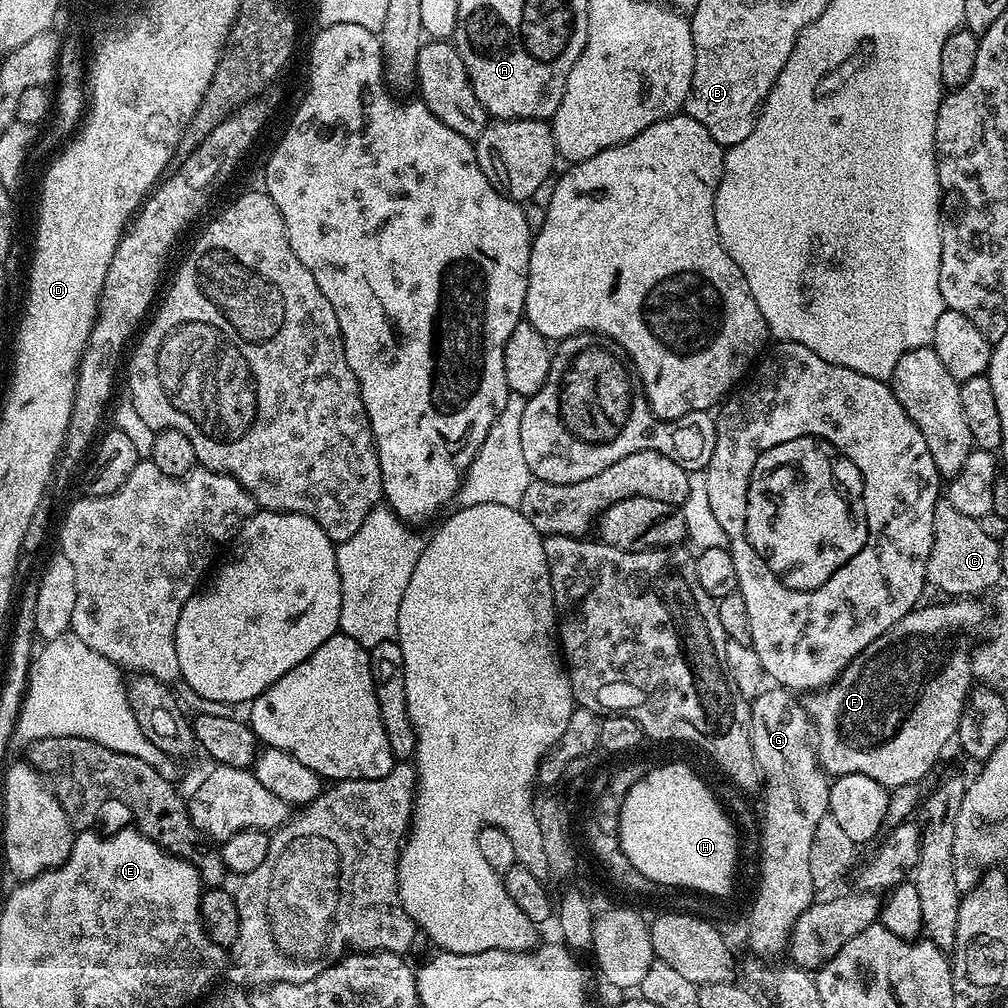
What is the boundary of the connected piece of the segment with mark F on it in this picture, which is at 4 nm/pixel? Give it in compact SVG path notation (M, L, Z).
M948 598L943 602L945 604L926 605L927 603L925 603L915 610L907 612L898 622L894 622L894 626L890 626L890 630L886 630L886 634L874 638L874 642L870 642L870 646L866 646L866 650L859 652L848 663L846 670L842 670L840 677L823 689L824 700L818 701L814 706L811 705L810 712L814 717L814 728L818 733L818 755L821 765L829 777L866 774L870 778L874 778L874 782L878 782L883 788L889 790L901 788L907 784L919 785L920 779L935 766L936 759L943 754L944 747L950 742L953 743L959 730L959 720L962 718L968 702L969 693L974 688L974 660L970 652L968 656L968 640L964 635L971 628L976 628L983 622L984 612L980 609L979 603L981 601L976 598Z

